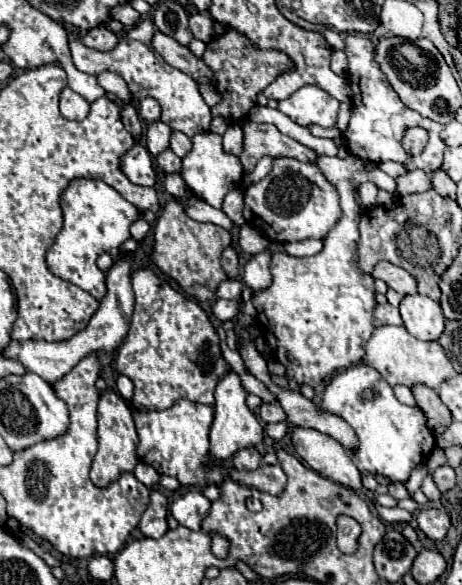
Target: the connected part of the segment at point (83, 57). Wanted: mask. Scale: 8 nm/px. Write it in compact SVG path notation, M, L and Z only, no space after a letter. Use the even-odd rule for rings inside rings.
M141 20L109 52L99 52L99 50L87 48L85 44L73 40L73 42L69 42L73 64L81 72L87 72L87 74L101 74L105 70L117 72L129 84L129 90L133 92L133 96L137 100L141 100L145 96L151 96L151 98L155 98L161 104L161 108L163 108L161 122L169 124L173 130L179 130L179 132L187 134L189 138L195 136L197 132L207 132L209 124L211 124L211 118L213 118L211 116L211 108L205 104L203 96L199 94L197 82L191 76L183 74L181 70L165 64L161 54L157 54L153 50L151 40L155 36L155 30L157 28L153 26L151 20Z

